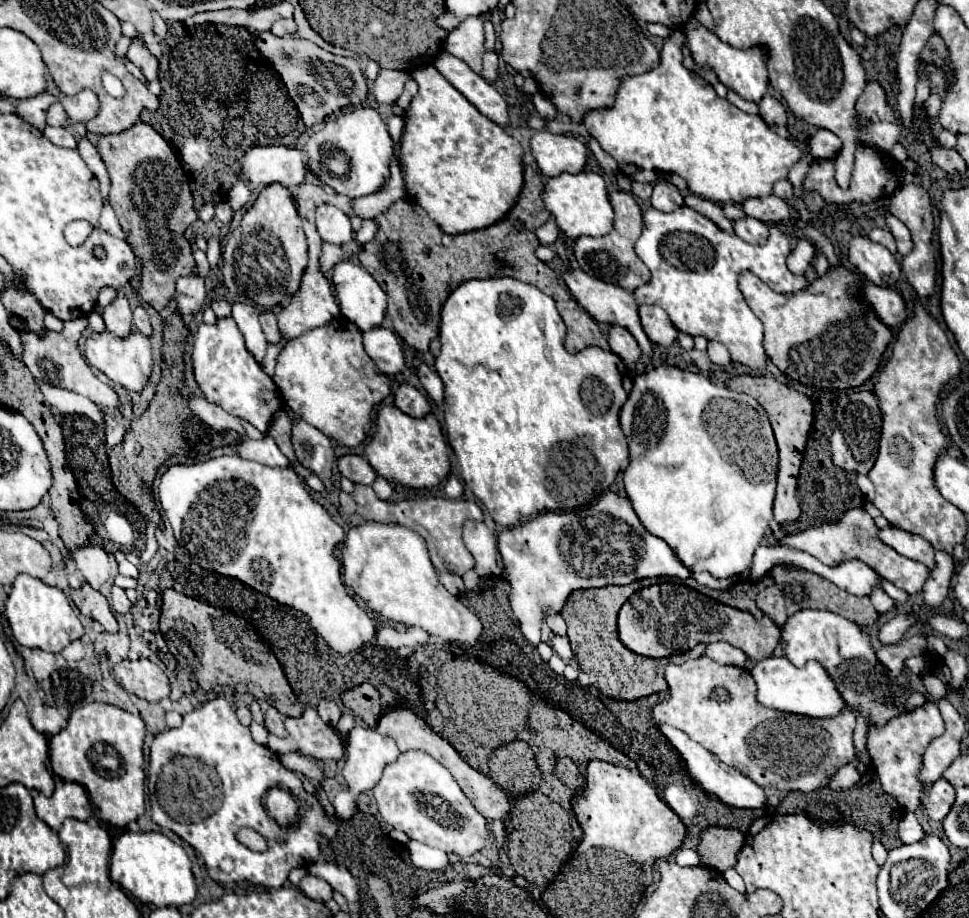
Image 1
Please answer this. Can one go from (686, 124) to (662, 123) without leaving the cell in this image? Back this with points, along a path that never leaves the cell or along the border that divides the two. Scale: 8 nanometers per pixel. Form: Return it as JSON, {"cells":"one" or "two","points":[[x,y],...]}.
{"cells":"one","points":[[675,128]]}

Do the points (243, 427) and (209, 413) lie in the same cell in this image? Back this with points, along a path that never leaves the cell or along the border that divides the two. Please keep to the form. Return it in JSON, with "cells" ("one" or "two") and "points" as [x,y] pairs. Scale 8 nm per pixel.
{"cells":"one","points":[[223,420]]}

